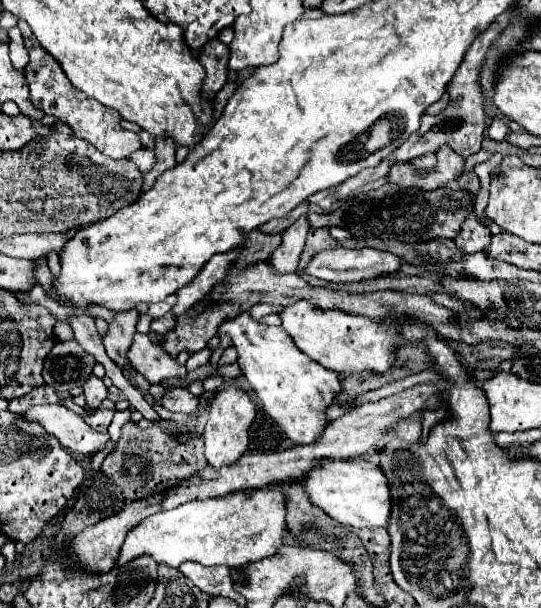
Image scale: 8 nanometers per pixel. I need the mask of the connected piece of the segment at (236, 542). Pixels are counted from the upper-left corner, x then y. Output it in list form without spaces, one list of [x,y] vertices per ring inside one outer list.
[[[257,488],[251,494],[229,494],[223,498],[195,500],[181,504],[173,510],[147,516],[133,526],[121,546],[115,566],[123,566],[141,556],[151,556],[157,564],[177,568],[183,562],[199,562],[203,566],[229,566],[239,568],[275,554],[281,546],[285,530],[283,494],[267,488]]]

